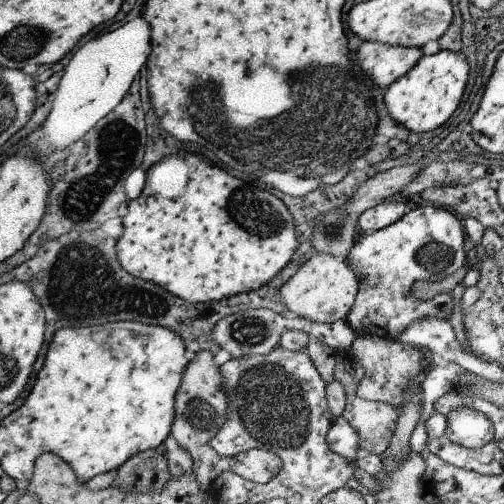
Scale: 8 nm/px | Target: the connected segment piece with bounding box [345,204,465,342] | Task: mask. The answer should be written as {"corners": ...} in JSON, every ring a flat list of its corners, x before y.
{"corners":[[421,204,395,224,369,236,357,236,347,254,347,266,359,280,359,294,345,318,353,336,373,336,373,328,385,328,389,334,377,334,377,338,381,336,383,340,395,342,401,332,413,324,413,320,423,318,429,312,409,310,409,304,403,304,403,290,413,288,415,282,439,282,455,274,455,270,463,266,463,260,465,252,461,224,443,208]]}

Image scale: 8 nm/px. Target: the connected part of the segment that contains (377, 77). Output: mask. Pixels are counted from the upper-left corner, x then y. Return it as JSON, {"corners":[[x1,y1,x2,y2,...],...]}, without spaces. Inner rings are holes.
{"corners":[[361,42,355,52,357,66,379,88,389,88,393,82,403,78,421,56,423,54,417,48,397,48,373,42]]}

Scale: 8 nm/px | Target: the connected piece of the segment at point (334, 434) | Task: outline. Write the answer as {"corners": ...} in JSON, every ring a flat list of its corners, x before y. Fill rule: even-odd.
{"corners":[[343,416,333,420,331,430,327,432,327,444,333,454,339,454,347,460,357,460,361,456,361,450,359,450,361,438]]}

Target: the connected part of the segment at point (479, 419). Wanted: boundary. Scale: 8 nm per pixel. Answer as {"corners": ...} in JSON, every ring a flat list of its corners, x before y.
{"corners":[[471,406,455,408,445,420,445,438,449,438,453,444,475,450,493,440,491,422,485,418,485,414,473,410]]}

